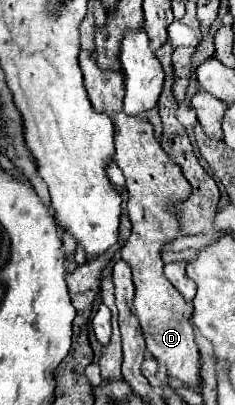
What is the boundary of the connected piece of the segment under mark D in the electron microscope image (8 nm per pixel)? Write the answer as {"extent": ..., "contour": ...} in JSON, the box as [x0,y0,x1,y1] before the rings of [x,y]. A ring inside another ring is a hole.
{"extent":[79,52,199,386],"contour":[[[87,52],[79,54],[79,64],[83,70],[85,90],[93,108],[99,112],[107,112],[115,126],[115,164],[125,176],[125,186],[129,192],[127,212],[133,224],[131,236],[121,248],[121,258],[127,260],[127,264],[133,268],[133,306],[143,328],[147,350],[157,360],[163,360],[167,364],[167,372],[173,378],[199,386],[199,348],[195,344],[195,334],[189,320],[193,314],[193,306],[185,302],[185,298],[175,290],[175,286],[171,286],[171,282],[167,282],[161,260],[163,246],[179,236],[181,226],[175,208],[179,202],[191,196],[191,186],[183,176],[181,168],[173,160],[169,160],[159,140],[155,140],[151,124],[141,116],[129,116],[123,112],[123,74],[101,70],[95,58]]]}

